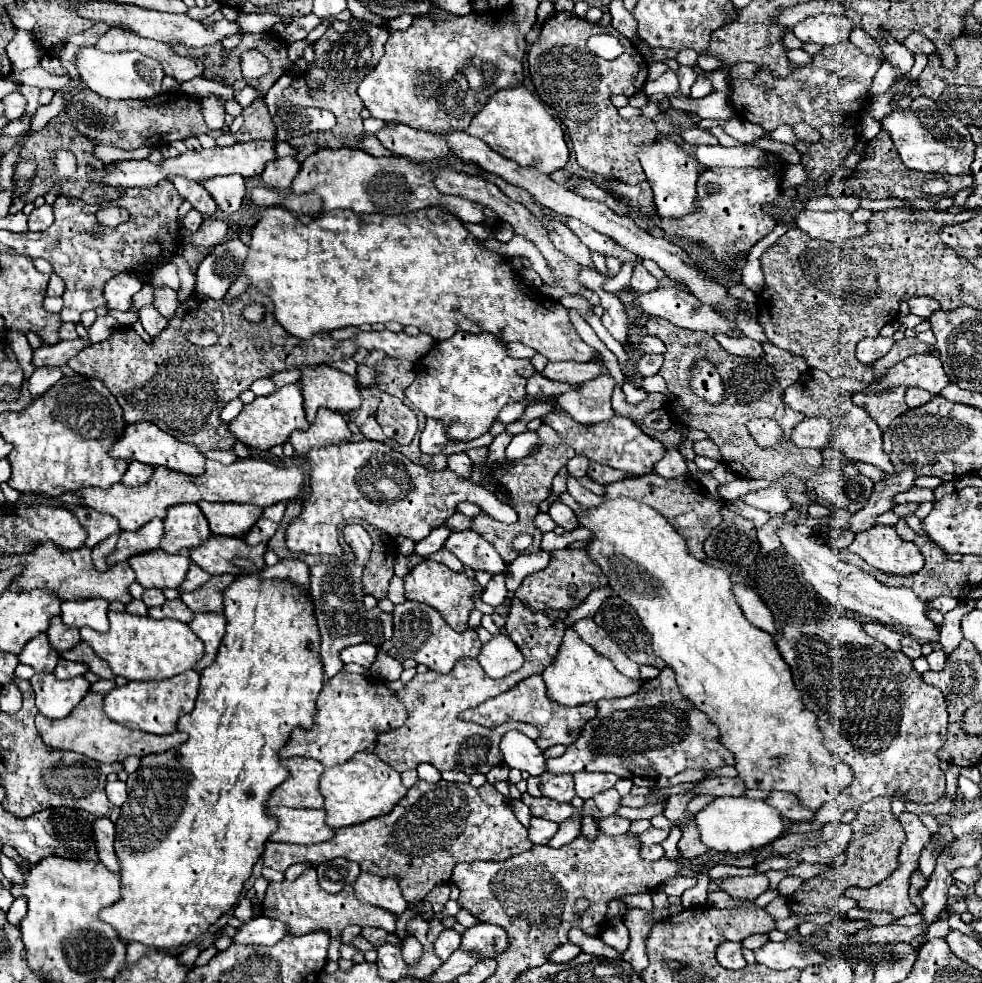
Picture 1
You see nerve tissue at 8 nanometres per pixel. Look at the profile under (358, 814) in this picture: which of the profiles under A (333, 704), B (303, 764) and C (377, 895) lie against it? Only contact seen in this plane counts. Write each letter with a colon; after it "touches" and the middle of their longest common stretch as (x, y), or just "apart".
A: touches (349, 758)
B: touches (321, 791)
C: apart

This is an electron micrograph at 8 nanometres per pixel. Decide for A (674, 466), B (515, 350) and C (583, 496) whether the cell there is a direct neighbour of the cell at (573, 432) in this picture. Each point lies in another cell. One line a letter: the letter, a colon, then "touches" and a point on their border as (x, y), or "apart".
A: touches (657, 461)
B: apart
C: apart

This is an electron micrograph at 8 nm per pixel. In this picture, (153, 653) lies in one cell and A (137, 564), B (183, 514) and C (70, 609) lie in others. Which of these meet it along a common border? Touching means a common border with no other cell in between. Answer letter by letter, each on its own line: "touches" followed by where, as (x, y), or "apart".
A: apart
B: apart
C: touches (95, 629)

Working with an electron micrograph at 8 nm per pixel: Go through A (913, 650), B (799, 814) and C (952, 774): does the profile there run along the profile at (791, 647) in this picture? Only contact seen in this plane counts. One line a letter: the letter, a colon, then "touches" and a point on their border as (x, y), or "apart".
A: touches (906, 655)
B: touches (806, 821)
C: touches (945, 783)

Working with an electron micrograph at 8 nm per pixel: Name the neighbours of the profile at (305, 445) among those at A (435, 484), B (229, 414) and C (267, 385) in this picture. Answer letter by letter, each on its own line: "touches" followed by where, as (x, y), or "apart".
A: touches (327, 445)
B: apart
C: apart

